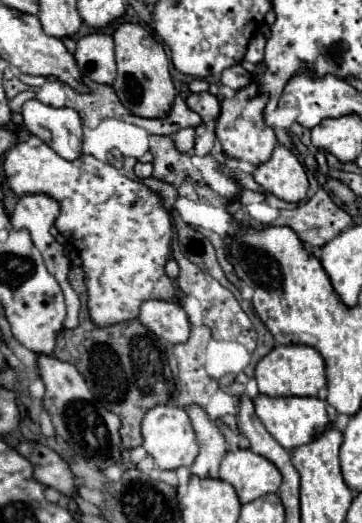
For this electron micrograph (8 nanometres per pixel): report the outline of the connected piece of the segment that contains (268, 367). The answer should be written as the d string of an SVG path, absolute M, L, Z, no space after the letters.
M280 345L274 347L256 365L256 381L262 395L268 397L316 397L326 387L326 367L320 353L308 345Z

